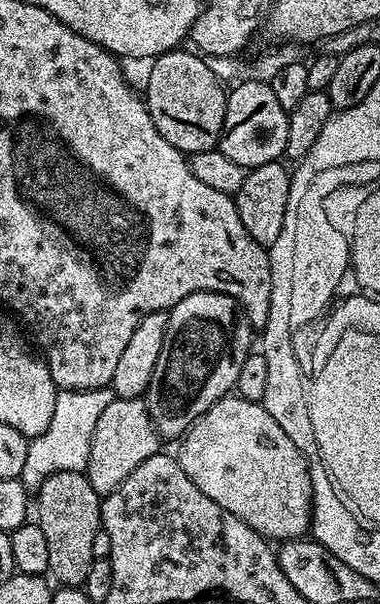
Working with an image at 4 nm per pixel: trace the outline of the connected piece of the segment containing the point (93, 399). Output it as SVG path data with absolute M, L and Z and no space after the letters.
M101 386L95 390L59 390L56 408L52 412L52 424L44 428L40 436L30 439L28 456L24 460L24 472L20 479L27 491L37 492L45 478L56 472L85 471L88 456L92 452L92 436L96 432L96 420L115 397L113 389Z

